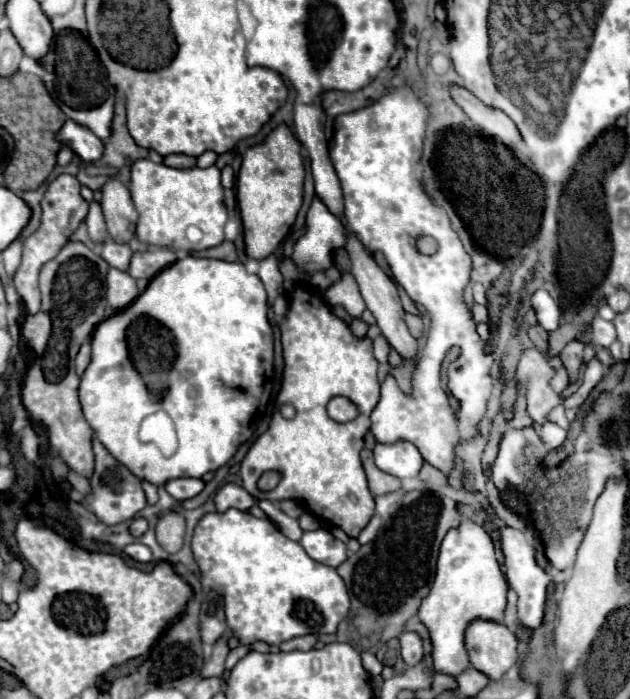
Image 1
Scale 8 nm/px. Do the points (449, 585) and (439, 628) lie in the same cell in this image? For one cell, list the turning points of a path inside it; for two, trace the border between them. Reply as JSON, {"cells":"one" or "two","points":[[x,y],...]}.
{"cells":"one","points":[[452,607]]}

